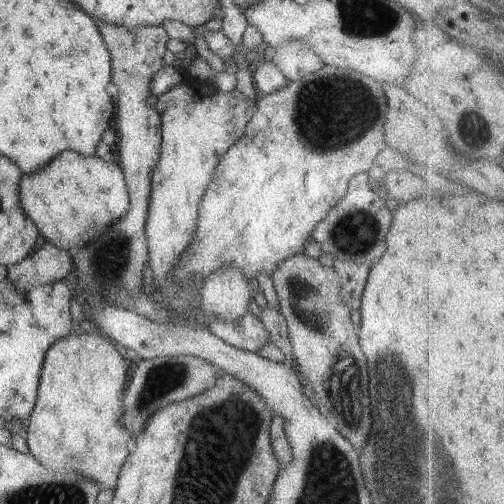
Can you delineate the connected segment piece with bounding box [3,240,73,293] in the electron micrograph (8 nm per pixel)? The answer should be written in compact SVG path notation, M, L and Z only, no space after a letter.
M41 240L31 255L6 267L3 282L11 283L19 293L29 287L54 283L72 270L72 258L71 252Z

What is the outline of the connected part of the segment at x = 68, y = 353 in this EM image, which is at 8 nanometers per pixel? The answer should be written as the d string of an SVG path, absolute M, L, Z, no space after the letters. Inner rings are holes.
M81 329L73 330L66 337L57 339L46 351L41 365L38 387L36 388L36 399L31 412L28 414L26 421L26 435L23 437L28 446L28 452L31 453L47 470L58 473L79 473L81 476L88 478L91 482L99 485L101 489L113 488L118 477L120 466L123 464L125 457L134 450L134 438L125 427L121 428L119 418L122 415L122 392L125 386L125 376L127 376L128 361L121 357L121 354L111 345L111 341L103 336L95 336L95 333L85 332Z

